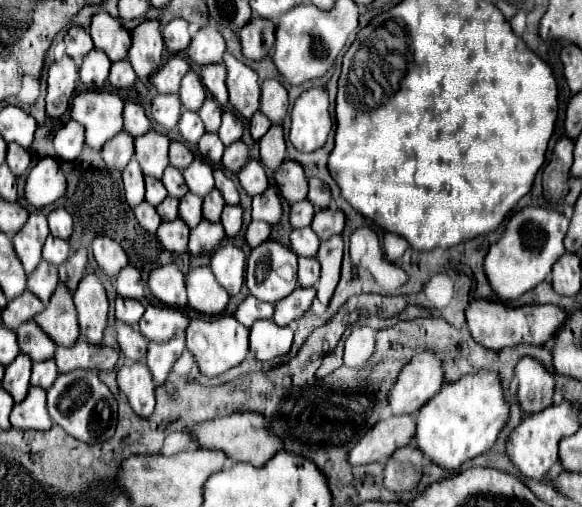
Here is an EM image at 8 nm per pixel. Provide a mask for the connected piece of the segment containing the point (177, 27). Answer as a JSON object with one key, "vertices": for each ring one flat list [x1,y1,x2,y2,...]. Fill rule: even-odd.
{"vertices":[[172,19,168,25,162,27,162,37,164,37,164,47,170,53,184,51,190,45,188,23,184,19]]}

